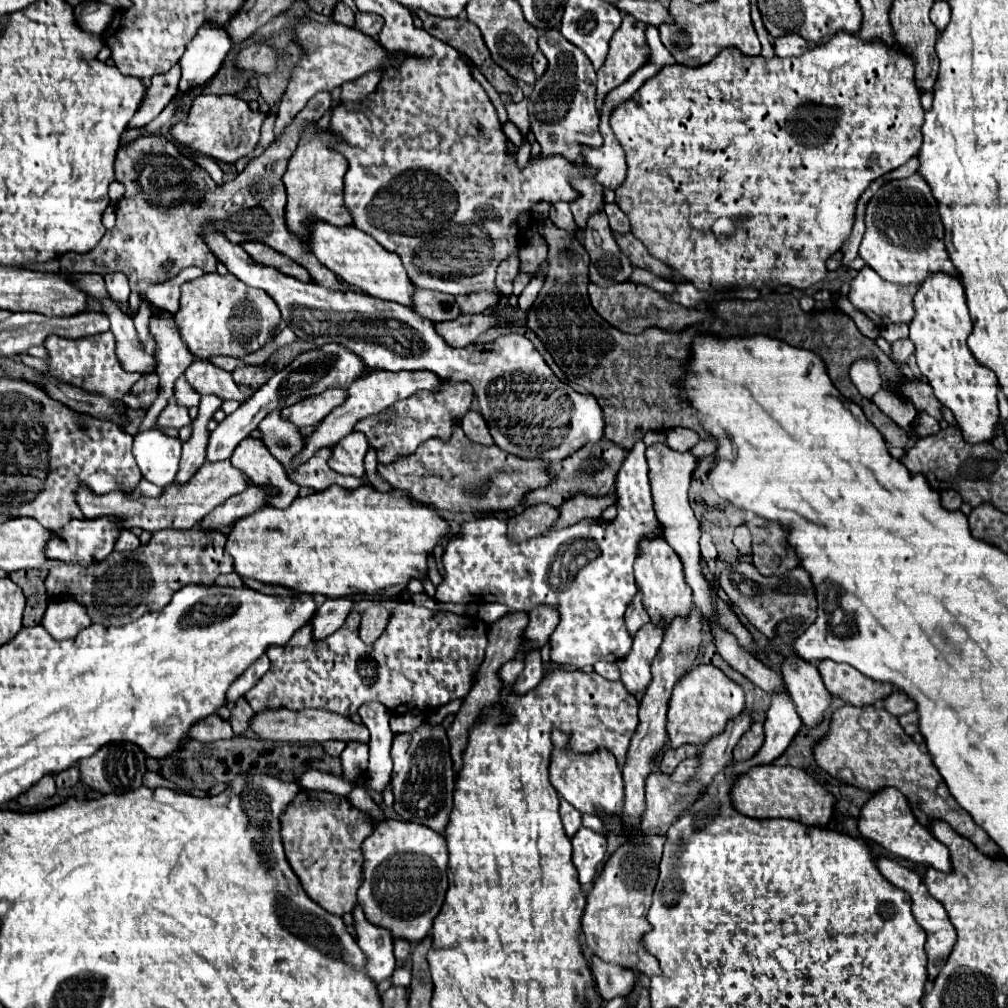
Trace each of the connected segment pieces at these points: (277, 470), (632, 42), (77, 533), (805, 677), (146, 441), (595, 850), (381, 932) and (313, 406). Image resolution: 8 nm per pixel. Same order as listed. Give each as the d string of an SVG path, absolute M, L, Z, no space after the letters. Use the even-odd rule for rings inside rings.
M246 437L244 441L240 441L230 457L230 463L240 469L252 483L274 485L280 489L280 495L274 497L270 505L286 507L298 497L300 487L292 479L288 479L282 463L268 451L268 447L260 439Z
M626 15L622 19L622 25L610 39L608 57L604 65L598 69L598 109L610 89L618 87L622 81L626 81L626 77L630 77L630 73L634 73L640 65L646 63L648 49L644 29L644 23L640 23L632 15Z
M74 519L66 529L52 535L46 557L80 563L100 561L112 553L116 537L118 527L114 519Z
M790 655L782 663L782 679L804 725L814 727L822 721L822 715L830 705L830 693L826 691L816 665L798 655Z
M148 429L134 435L132 453L136 463L150 483L164 487L174 481L180 463L182 441L170 437L160 429Z
M580 827L578 833L572 837L572 849L572 863L578 871L578 879L584 893L588 893L596 877L598 865L604 863L606 857L606 835Z
M360 905L352 911L354 917L354 929L356 929L356 941L358 947L366 955L366 973L374 983L380 983L384 979L390 979L396 969L396 959L392 955L392 937L386 933L386 929L378 929L378 925L372 925L366 921L364 911Z
M328 389L326 393L320 393L318 397L308 397L306 401L300 401L298 405L282 409L280 415L282 415L282 419L290 421L298 429L314 427L334 407L338 407L344 399L346 399L346 391L342 391L342 389Z

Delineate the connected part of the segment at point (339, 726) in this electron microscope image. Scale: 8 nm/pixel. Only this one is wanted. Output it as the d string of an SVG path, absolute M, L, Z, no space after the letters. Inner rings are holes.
M264 709L256 713L250 719L250 729L266 741L282 741L282 743L302 743L302 745L312 745L312 743L324 743L330 739L340 739L340 741L360 741L366 743L370 735L366 733L364 725L356 725L348 717L336 715L336 713L326 713L326 711L316 711L316 709L302 709L302 711L290 711L290 709Z

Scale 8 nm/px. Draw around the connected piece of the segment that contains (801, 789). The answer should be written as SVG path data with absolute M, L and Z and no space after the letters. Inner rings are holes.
M774 763L756 765L746 773L734 777L730 799L732 799L732 807L746 817L756 817L756 819L784 817L806 825L820 825L820 827L828 823L834 805L834 797L820 783L816 783L804 769L790 767L790 765L782 767Z

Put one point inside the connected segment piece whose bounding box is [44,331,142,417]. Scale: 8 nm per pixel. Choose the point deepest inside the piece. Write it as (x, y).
(90, 363)

